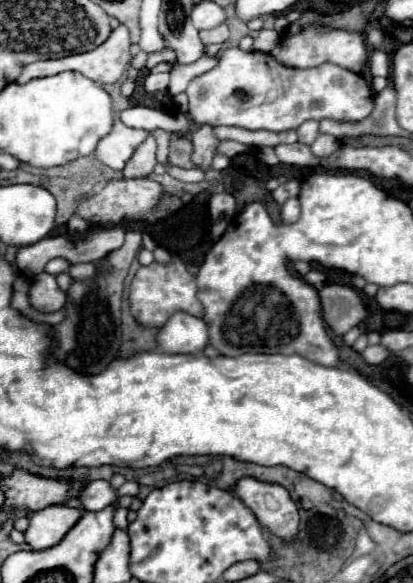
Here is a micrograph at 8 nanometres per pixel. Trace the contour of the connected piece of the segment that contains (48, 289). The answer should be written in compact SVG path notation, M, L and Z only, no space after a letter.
M41 272L31 280L29 302L39 312L57 312L65 306L67 296L63 290L59 290L55 276Z

